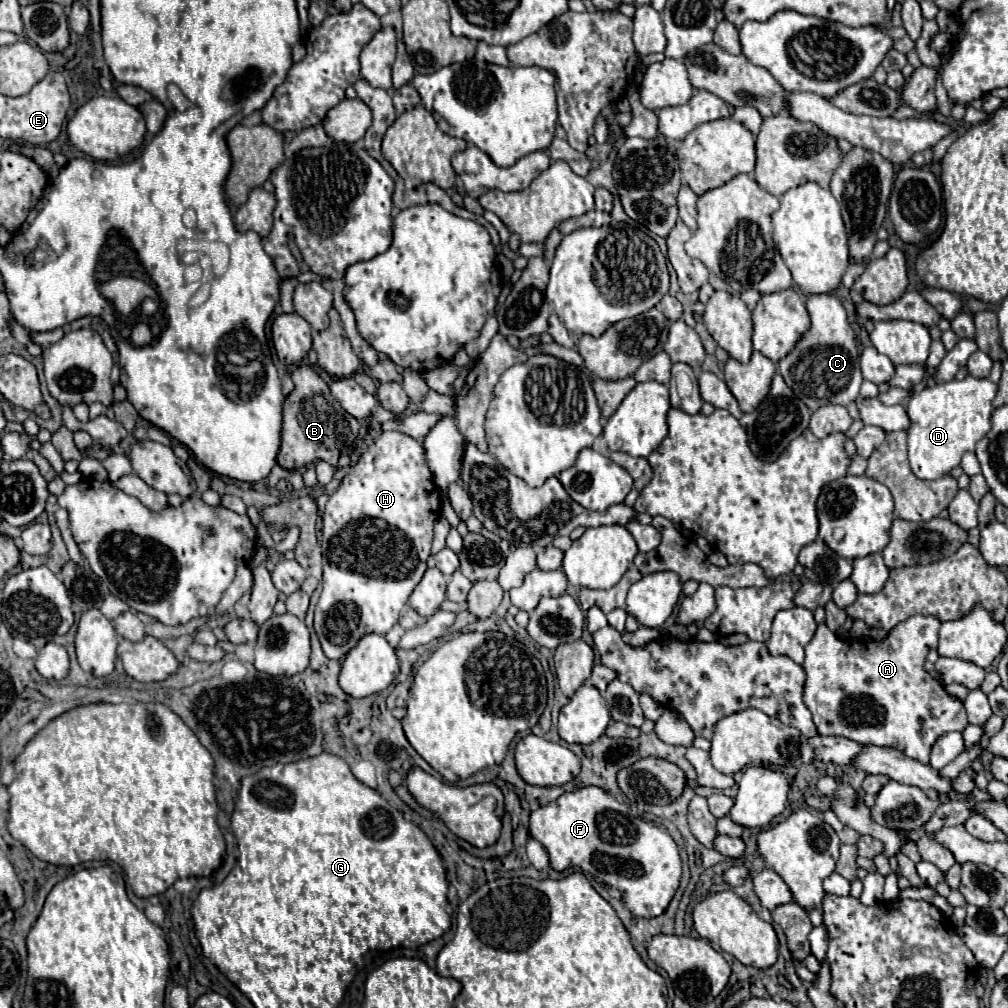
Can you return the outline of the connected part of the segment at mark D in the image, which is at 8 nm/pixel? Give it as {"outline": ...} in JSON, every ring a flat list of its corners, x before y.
{"outline":[[966,376,964,380,928,386,910,398,908,416,912,424,908,428,908,460,916,478,938,480,960,466,964,452,972,452,976,442,984,438,992,426,990,416,996,392,998,386,988,378]]}

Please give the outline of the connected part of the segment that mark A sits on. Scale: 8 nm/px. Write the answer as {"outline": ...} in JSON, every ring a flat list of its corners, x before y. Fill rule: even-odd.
{"outline":[[910,616,908,620,894,626,888,636,880,642,838,638,826,624,820,624,814,640,806,646,806,660,802,664,806,674,804,704,814,716,818,734,822,736,844,736,860,744,888,746,904,752,906,756,928,764,930,748,938,736,950,730,964,730,968,726,964,704,952,698,944,686,934,680,926,670,924,662,930,646,938,646,940,620,936,616]]}

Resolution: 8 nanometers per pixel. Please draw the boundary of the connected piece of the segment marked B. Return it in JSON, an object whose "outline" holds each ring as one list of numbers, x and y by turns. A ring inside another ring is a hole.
{"outline":[[306,364,294,368,290,374,296,388,284,400,284,426,278,452,278,464,286,470,300,470,314,460,336,464,340,454,350,452,360,430,360,422,344,412,332,398,328,384]]}

